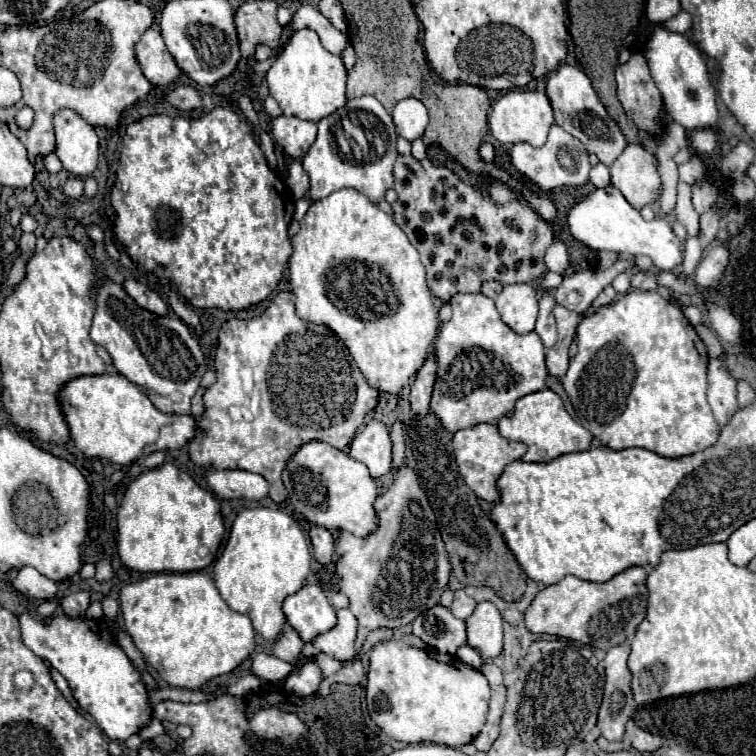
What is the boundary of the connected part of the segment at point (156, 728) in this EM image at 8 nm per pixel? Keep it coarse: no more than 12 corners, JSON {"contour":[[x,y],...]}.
{"contour":[[153,718],[141,732],[141,740],[163,734],[163,724]]}

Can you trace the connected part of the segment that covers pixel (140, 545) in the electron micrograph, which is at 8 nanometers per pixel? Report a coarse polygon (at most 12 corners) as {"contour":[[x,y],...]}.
{"contour":[[173,464],[135,478],[117,554],[191,572],[223,540],[217,498]]}

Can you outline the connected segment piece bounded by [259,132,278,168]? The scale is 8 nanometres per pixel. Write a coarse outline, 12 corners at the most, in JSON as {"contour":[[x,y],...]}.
{"contour":[[259,132],[261,148],[271,168],[278,164],[275,144],[265,132]]}

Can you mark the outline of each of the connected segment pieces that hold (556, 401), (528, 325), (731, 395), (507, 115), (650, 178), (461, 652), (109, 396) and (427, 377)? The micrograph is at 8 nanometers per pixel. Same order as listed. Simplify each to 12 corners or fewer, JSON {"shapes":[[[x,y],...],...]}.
{"shapes":[[[553,390],[519,398],[497,428],[525,462],[585,452],[593,436]],[[531,284],[505,286],[501,320],[517,334],[535,328],[539,294]],[[709,360],[707,390],[719,426],[737,412],[737,380]],[[509,90],[489,114],[503,144],[543,146],[553,124],[545,92]],[[629,144],[613,164],[613,186],[637,210],[657,202],[655,156]],[[468,645],[459,648],[456,656],[477,670],[482,666],[480,654]],[[121,374],[75,378],[59,398],[87,458],[125,466],[179,450],[191,414],[157,410]],[[435,356],[411,382],[411,412],[425,416],[433,392]]]}

